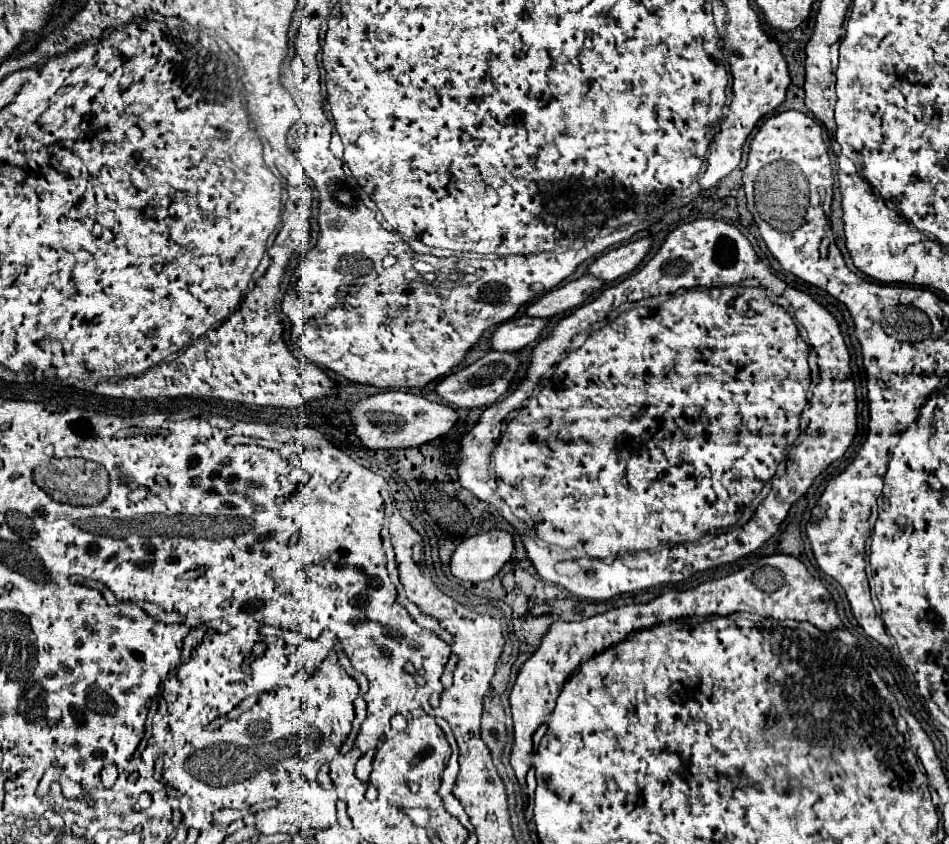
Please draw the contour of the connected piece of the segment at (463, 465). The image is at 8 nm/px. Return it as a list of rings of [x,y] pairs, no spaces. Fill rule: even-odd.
[[[701,218],[701,220],[693,220],[693,222],[685,222],[685,224],[681,224],[681,226],[677,226],[677,228],[675,228],[675,230],[671,230],[671,232],[669,232],[669,234],[667,234],[667,238],[665,238],[665,240],[663,240],[663,244],[661,244],[661,246],[659,246],[659,250],[657,250],[657,252],[655,252],[655,254],[653,254],[653,258],[651,258],[651,260],[649,260],[649,262],[647,262],[647,264],[645,264],[645,266],[643,266],[643,268],[641,268],[641,270],[637,270],[637,272],[635,272],[635,274],[631,274],[631,276],[629,276],[629,278],[625,278],[625,280],[623,280],[623,282],[619,282],[619,284],[617,284],[617,286],[611,286],[611,288],[607,288],[607,290],[603,290],[603,292],[601,292],[601,296],[599,296],[599,298],[595,298],[595,300],[591,300],[591,302],[587,302],[587,304],[583,304],[583,306],[579,306],[579,308],[577,308],[577,310],[573,310],[573,312],[571,312],[571,314],[569,314],[569,316],[565,316],[565,318],[561,318],[561,320],[559,320],[559,322],[557,322],[557,326],[555,326],[555,328],[553,328],[553,330],[551,330],[551,334],[549,334],[549,336],[547,336],[547,338],[545,338],[545,340],[541,340],[541,342],[539,342],[539,344],[537,344],[537,346],[535,346],[535,348],[533,348],[533,352],[531,352],[531,366],[529,366],[529,372],[527,372],[527,374],[531,374],[531,380],[533,380],[533,382],[535,382],[535,380],[537,380],[537,378],[539,378],[539,376],[541,376],[541,374],[545,374],[545,372],[547,372],[547,370],[549,370],[549,368],[551,368],[551,366],[555,366],[555,364],[557,364],[557,362],[559,362],[559,364],[557,364],[557,366],[555,366],[555,374],[553,374],[553,376],[551,376],[551,378],[549,378],[549,380],[547,380],[547,382],[545,382],[545,384],[543,384],[543,388],[541,388],[541,390],[539,390],[539,392],[537,392],[537,394],[533,394],[533,396],[531,396],[531,398],[529,398],[529,400],[527,400],[527,404],[525,404],[525,406],[523,406],[523,408],[519,408],[519,404],[511,404],[511,398],[509,398],[509,396],[505,396],[505,398],[503,398],[503,400],[501,400],[501,402],[495,402],[495,404],[491,404],[491,406],[489,406],[489,408],[487,408],[487,410],[485,410],[485,412],[483,412],[483,414],[481,414],[481,418],[479,418],[479,420],[477,420],[477,424],[475,424],[475,426],[473,426],[473,428],[471,428],[471,430],[469,430],[469,432],[467,432],[467,434],[465,434],[465,436],[463,436],[463,438],[461,438],[461,440],[459,440],[459,454],[461,454],[461,458],[459,458],[459,462],[457,462],[457,474],[459,474],[459,484],[461,484],[461,486],[463,486],[463,488],[465,488],[465,490],[469,490],[469,492],[471,492],[471,494],[475,494],[475,496],[477,496],[477,498],[479,498],[479,500],[483,500],[483,502],[489,502],[489,504],[491,504],[491,506],[493,506],[493,507],[494,507],[494,508],[495,508],[495,509],[496,509],[496,510],[497,510],[497,511],[498,511],[498,512],[499,512],[499,513],[500,513],[500,514],[501,514],[501,515],[502,515],[502,516],[503,516],[503,517],[504,517],[504,518],[505,518],[505,520],[507,520],[507,522],[509,522],[509,524],[511,524],[511,526],[513,526],[513,528],[515,528],[515,530],[517,530],[517,532],[519,532],[519,534],[523,534],[523,538],[521,538],[521,540],[523,540],[523,546],[525,546],[525,550],[527,550],[527,558],[529,558],[529,560],[531,560],[531,564],[533,564],[533,566],[535,566],[535,570],[537,570],[537,572],[539,572],[539,576],[541,576],[541,578],[543,578],[543,580],[545,580],[545,582],[551,582],[551,584],[559,584],[559,586],[563,586],[563,588],[567,588],[567,590],[569,590],[569,592],[571,592],[571,594],[575,594],[575,596],[576,596],[576,597],[577,597],[577,598],[578,598],[578,599],[580,599],[580,600],[586,600],[586,601],[589,601],[589,602],[605,602],[605,601],[608,601],[608,600],[610,600],[610,599],[612,599],[612,598],[614,598],[614,597],[616,597],[616,596],[619,596],[619,595],[621,595],[621,594],[625,594],[625,592],[635,592],[635,590],[645,590],[645,588],[651,588],[651,586],[657,586],[657,584],[667,584],[667,583],[676,583],[676,582],[681,582],[681,581],[683,581],[683,580],[685,580],[685,578],[689,578],[689,576],[693,576],[693,574],[695,574],[695,572],[703,572],[703,570],[707,570],[707,568],[715,568],[715,566],[721,566],[721,564],[727,564],[727,562],[735,562],[735,560],[739,560],[739,558],[743,558],[743,556],[747,556],[747,554],[751,554],[751,552],[753,552],[753,550],[757,550],[757,548],[759,548],[759,546],[761,546],[761,544],[763,544],[763,542],[765,542],[765,540],[769,540],[769,538],[771,538],[771,536],[773,536],[773,534],[775,534],[775,532],[777,532],[777,530],[779,530],[779,524],[781,524],[781,522],[783,522],[783,520],[785,520],[785,518],[787,518],[787,514],[789,514],[789,508],[791,508],[791,506],[793,506],[793,502],[795,502],[795,500],[799,500],[799,498],[801,498],[801,496],[803,496],[803,494],[805,494],[805,492],[807,492],[807,490],[809,490],[809,486],[811,486],[811,484],[813,484],[813,480],[815,480],[815,478],[817,478],[817,476],[819,476],[819,474],[821,474],[821,472],[823,472],[823,470],[825,470],[825,468],[827,468],[827,466],[829,466],[829,464],[831,464],[831,462],[835,462],[835,460],[839,460],[839,458],[841,458],[841,456],[843,456],[843,454],[845,454],[845,452],[847,452],[847,448],[849,448],[849,446],[851,446],[851,442],[853,442],[853,438],[855,438],[855,432],[857,432],[857,400],[855,400],[855,382],[853,382],[853,378],[851,378],[851,366],[849,366],[849,360],[851,360],[851,356],[849,356],[849,350],[847,350],[847,344],[845,344],[845,340],[843,340],[843,334],[841,334],[841,328],[839,328],[839,322],[837,322],[837,318],[835,318],[835,316],[833,316],[833,314],[831,314],[831,312],[829,312],[829,310],[827,310],[827,308],[823,308],[823,306],[821,306],[821,304],[819,304],[819,302],[817,302],[817,300],[813,300],[813,298],[811,298],[811,296],[809,296],[809,294],[805,294],[805,292],[801,292],[801,290],[795,290],[795,288],[793,288],[793,286],[789,286],[789,284],[785,284],[785,282],[783,282],[783,280],[779,280],[779,278],[777,278],[777,276],[773,276],[773,274],[771,274],[771,272],[769,272],[769,268],[767,268],[767,266],[763,266],[763,264],[759,264],[759,258],[757,258],[757,254],[755,254],[755,250],[753,250],[753,246],[751,246],[751,242],[749,242],[749,240],[747,240],[747,238],[745,238],[745,236],[743,236],[743,234],[741,234],[741,232],[739,232],[739,228],[735,228],[735,226],[733,226],[733,224],[729,224],[729,222],[723,222],[723,220],[713,220],[713,218]],[[747,278],[757,278],[757,280],[759,280],[759,282],[761,282],[761,284],[765,284],[765,286],[767,286],[767,290],[771,290],[771,292],[773,292],[773,294],[775,294],[775,296],[783,296],[783,298],[785,298],[785,300],[787,300],[787,302],[789,302],[789,306],[791,306],[791,308],[793,308],[793,312],[795,312],[795,320],[796,320],[796,322],[797,322],[797,323],[798,323],[798,324],[800,324],[800,325],[801,325],[801,326],[803,326],[803,328],[805,328],[805,330],[807,330],[807,334],[808,334],[808,341],[805,341],[805,342],[803,342],[803,338],[801,338],[801,336],[799,336],[799,330],[797,330],[797,326],[795,326],[795,320],[793,320],[793,318],[791,318],[791,316],[789,316],[789,312],[787,312],[787,310],[785,310],[785,308],[783,308],[783,306],[779,306],[779,304],[775,304],[775,302],[771,302],[771,300],[769,300],[769,298],[767,298],[767,296],[765,296],[765,288],[763,288],[763,286],[737,286],[737,284],[739,284],[739,282],[741,282],[741,280],[747,280]],[[695,286],[707,286],[707,288],[709,288],[709,286],[715,286],[715,288],[713,288],[713,290],[685,290],[685,292],[683,292],[683,294],[679,294],[679,296],[669,296],[669,298],[667,298],[667,300],[663,300],[663,302],[661,302],[661,304],[657,304],[657,306],[637,306],[637,308],[631,308],[631,310],[625,310],[625,312],[621,312],[621,314],[619,314],[619,316],[617,316],[617,318],[615,318],[615,320],[609,320],[609,322],[605,322],[605,324],[603,324],[603,326],[601,326],[601,328],[599,328],[599,330],[595,330],[595,332],[591,332],[591,336],[589,336],[589,338],[587,338],[587,340],[585,340],[585,344],[583,344],[583,346],[581,346],[581,348],[577,348],[577,350],[571,350],[571,338],[573,338],[573,336],[575,336],[575,334],[577,334],[577,332],[581,332],[581,330],[583,330],[583,328],[587,328],[587,326],[591,326],[591,324],[597,324],[597,322],[601,322],[601,320],[605,320],[605,318],[607,318],[607,314],[609,314],[609,312],[611,312],[611,310],[617,310],[617,306],[621,306],[621,304],[625,304],[625,302],[637,302],[637,300],[641,300],[641,298],[649,298],[649,296],[657,296],[657,294],[673,294],[673,290],[677,290],[677,288],[695,288]],[[515,408],[519,408],[519,410],[517,410],[517,416],[515,416],[515,418],[513,418],[513,420],[511,420],[511,422],[509,422],[509,424],[507,424],[507,430],[505,430],[505,434],[503,434],[503,436],[501,436],[501,426],[503,426],[503,420],[505,420],[505,416],[507,416],[507,414],[509,414],[509,412],[511,412],[511,410],[515,410]],[[799,418],[801,418],[801,422],[805,422],[805,430],[801,430],[801,434],[799,434]],[[789,450],[793,450],[793,452],[795,452],[795,456],[793,456],[793,458],[791,458],[791,462],[789,462],[789,466],[787,466],[787,472],[785,472],[785,474],[783,474],[783,476],[781,476],[781,478],[779,478],[779,480],[777,480],[777,478],[773,478],[773,476],[775,476],[775,472],[777,472],[777,466],[779,466],[779,464],[781,464],[781,462],[783,462],[783,460],[785,460],[785,458],[787,458],[787,456],[789,456]],[[491,452],[493,452],[493,470],[495,470],[495,476],[497,476],[497,482],[495,482],[495,478],[491,478],[491,472],[489,472],[489,466],[491,466]],[[771,478],[773,478],[773,482],[771,482],[771,492],[769,492],[769,496],[767,496],[767,498],[765,498],[765,500],[763,500],[763,502],[761,502],[761,504],[759,504],[759,508],[757,508],[757,510],[755,510],[755,514],[753,514],[753,518],[751,518],[751,520],[749,520],[749,522],[747,522],[747,524],[745,524],[745,526],[741,526],[741,528],[739,528],[739,518],[741,518],[741,514],[743,514],[743,510],[745,510],[745,508],[747,508],[747,506],[749,506],[749,504],[751,504],[751,502],[753,502],[753,500],[755,500],[755,498],[757,498],[757,494],[759,494],[759,492],[761,492],[761,490],[763,490],[763,484],[765,484],[765,482],[769,482],[769,480],[771,480]],[[516,518],[519,518],[519,520],[521,520],[521,522],[523,522],[523,524],[525,524],[525,526],[529,526],[529,528],[535,528],[535,534],[537,534],[537,536],[529,536],[529,534],[531,534],[531,530],[525,530],[525,528],[521,528],[521,526],[519,526],[519,522],[517,522],[517,520],[516,520]],[[539,538],[541,538],[541,540],[543,540],[543,542],[547,542],[547,544],[555,544],[555,546],[561,546],[561,548],[567,548],[567,550],[569,550],[569,548],[577,548],[577,544],[581,544],[581,546],[583,546],[583,550],[585,550],[585,554],[587,554],[587,556],[583,556],[583,558],[577,558],[577,560],[575,560],[575,558],[571,558],[571,556],[569,556],[569,554],[567,554],[567,552],[555,552],[555,550],[551,550],[551,548],[549,548],[549,546],[547,546],[547,544],[543,544],[543,542],[541,542],[541,540],[539,540]],[[563,560],[575,560],[575,562],[577,562],[577,564],[579,564],[579,570],[577,570],[577,572],[575,572],[575,574],[569,574],[569,576],[567,576],[567,574],[561,574],[561,572],[557,572],[557,564],[559,564],[559,562],[563,562]]]

